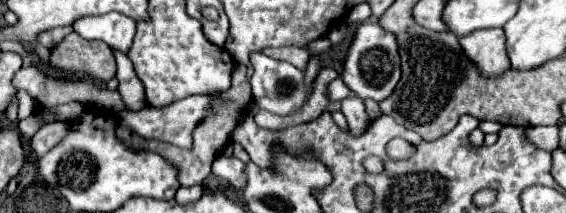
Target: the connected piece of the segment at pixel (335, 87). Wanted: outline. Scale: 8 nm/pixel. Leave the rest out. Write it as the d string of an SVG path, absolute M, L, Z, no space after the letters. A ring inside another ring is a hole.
M335 78L335 80L329 84L329 98L331 98L333 104L337 104L339 100L343 100L343 98L347 98L347 96L351 96L351 94L353 94L353 92L343 84L341 78Z

